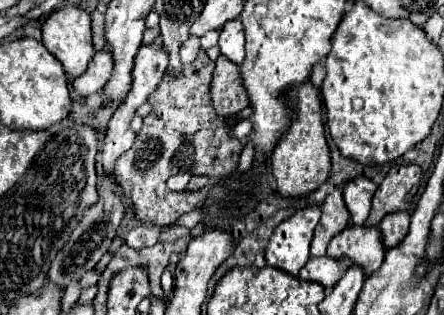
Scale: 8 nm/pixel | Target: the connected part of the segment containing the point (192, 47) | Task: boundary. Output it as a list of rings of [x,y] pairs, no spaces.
[[[196,38],[188,40],[186,46],[180,50],[180,60],[182,60],[184,64],[194,64],[194,60],[198,58],[198,50],[200,50],[198,40],[196,40]]]

